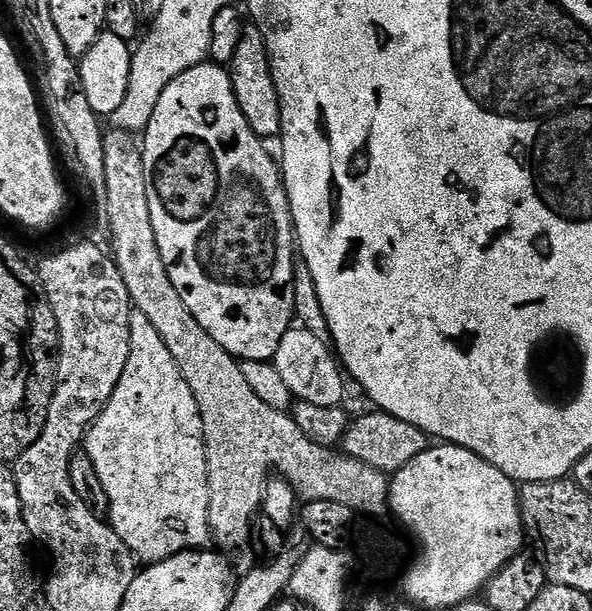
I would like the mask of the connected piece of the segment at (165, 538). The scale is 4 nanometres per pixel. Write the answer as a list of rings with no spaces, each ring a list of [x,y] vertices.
[[[133,311],[130,318],[130,358],[114,394],[104,404],[99,418],[94,421],[84,437],[83,447],[90,454],[90,462],[106,486],[108,499],[107,519],[112,529],[126,542],[126,546],[136,555],[137,561],[155,562],[164,560],[175,552],[204,550],[212,540],[208,515],[210,514],[210,486],[206,470],[206,446],[204,427],[198,402],[186,386],[186,378],[174,362],[174,354],[166,350],[162,334],[146,318],[146,314]]]

